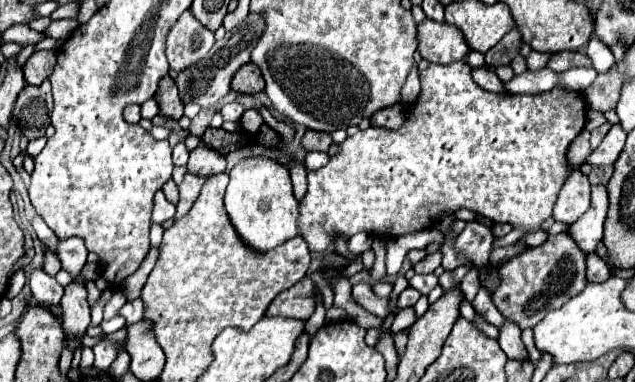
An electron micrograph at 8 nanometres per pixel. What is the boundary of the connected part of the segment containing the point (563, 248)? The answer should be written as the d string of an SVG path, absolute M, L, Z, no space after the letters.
M567 232L549 236L541 246L527 248L521 254L505 260L497 266L497 274L499 286L491 292L493 304L507 320L515 322L519 328L533 328L545 318L549 310L563 306L587 284L583 252Z

